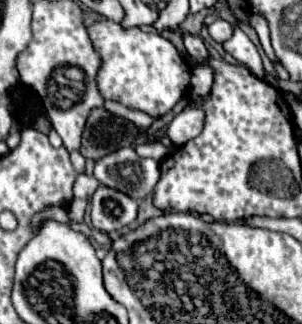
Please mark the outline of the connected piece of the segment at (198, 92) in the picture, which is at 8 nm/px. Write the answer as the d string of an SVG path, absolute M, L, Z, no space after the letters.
M199 66L193 70L193 78L191 78L191 88L189 88L189 94L193 96L199 96L199 98L205 98L209 94L213 84L213 74L209 70L209 66Z

